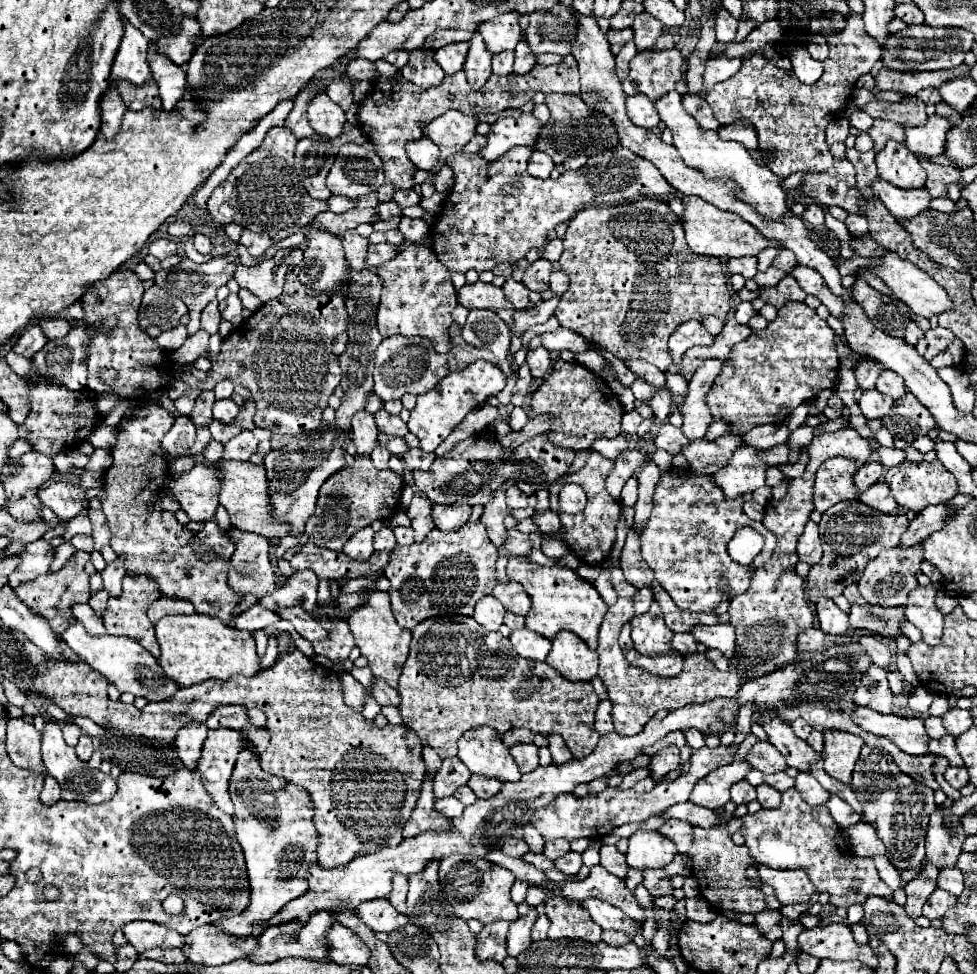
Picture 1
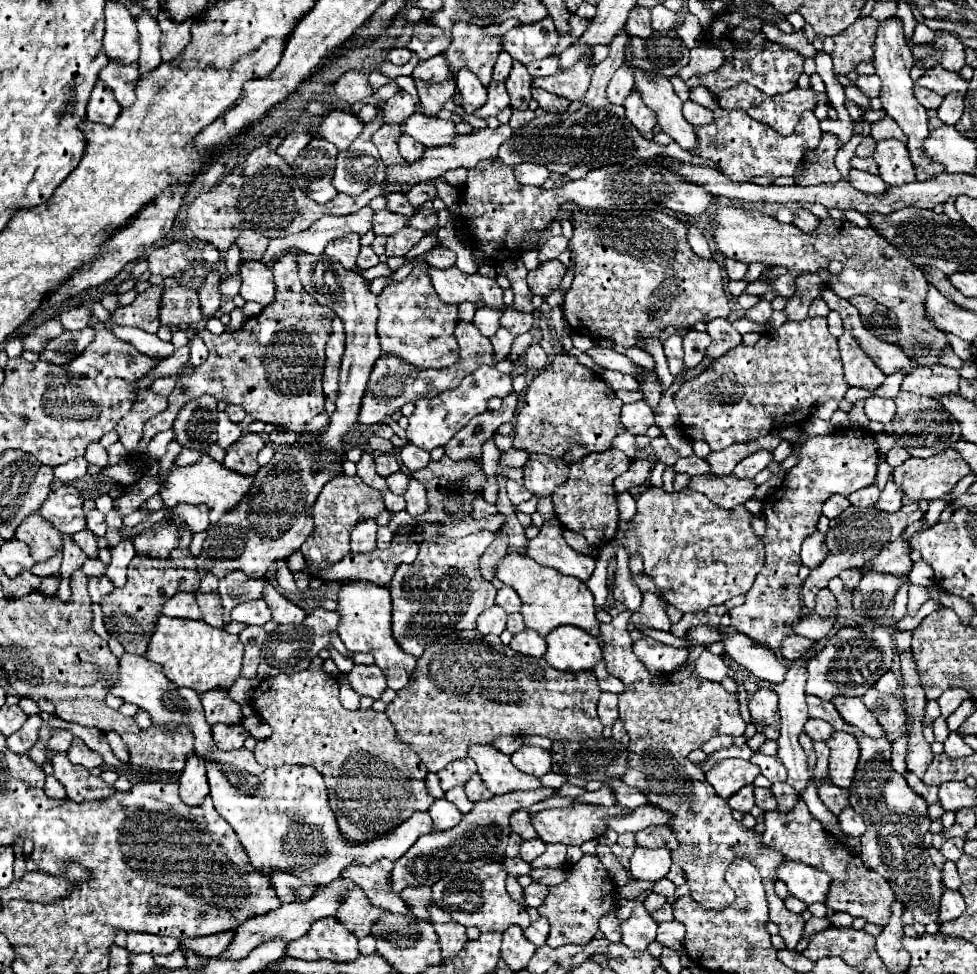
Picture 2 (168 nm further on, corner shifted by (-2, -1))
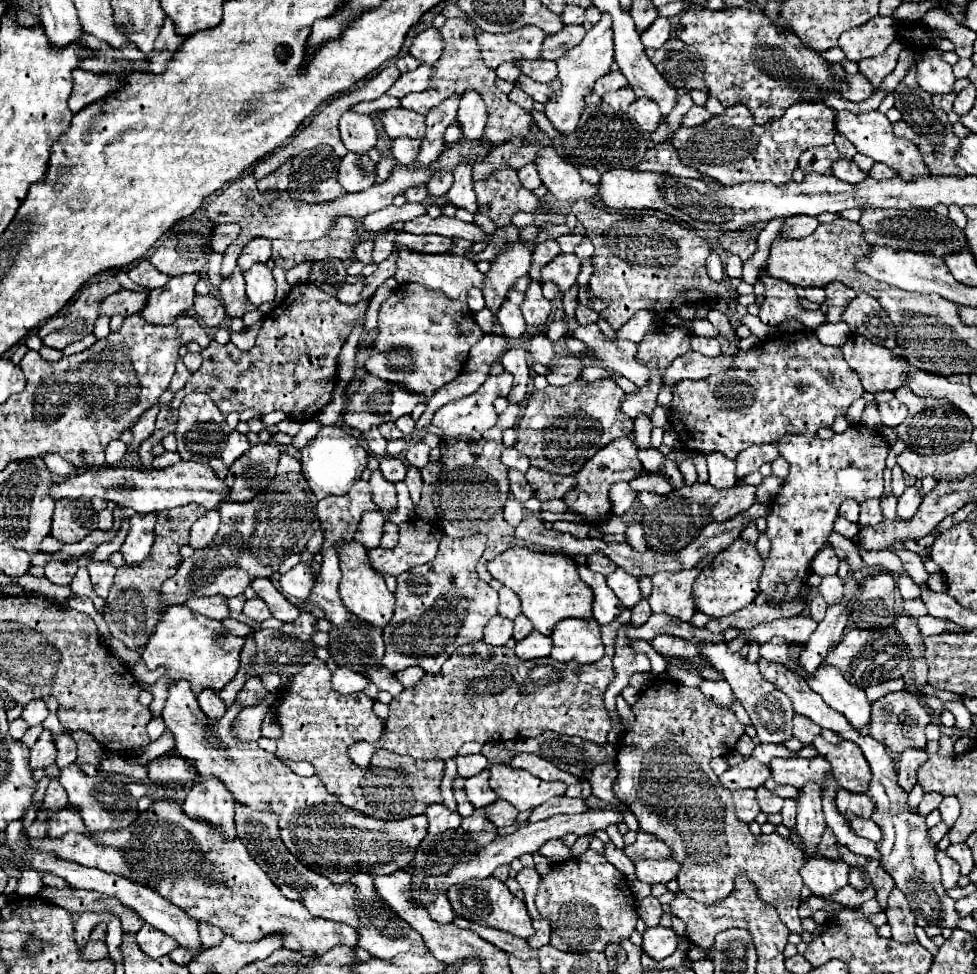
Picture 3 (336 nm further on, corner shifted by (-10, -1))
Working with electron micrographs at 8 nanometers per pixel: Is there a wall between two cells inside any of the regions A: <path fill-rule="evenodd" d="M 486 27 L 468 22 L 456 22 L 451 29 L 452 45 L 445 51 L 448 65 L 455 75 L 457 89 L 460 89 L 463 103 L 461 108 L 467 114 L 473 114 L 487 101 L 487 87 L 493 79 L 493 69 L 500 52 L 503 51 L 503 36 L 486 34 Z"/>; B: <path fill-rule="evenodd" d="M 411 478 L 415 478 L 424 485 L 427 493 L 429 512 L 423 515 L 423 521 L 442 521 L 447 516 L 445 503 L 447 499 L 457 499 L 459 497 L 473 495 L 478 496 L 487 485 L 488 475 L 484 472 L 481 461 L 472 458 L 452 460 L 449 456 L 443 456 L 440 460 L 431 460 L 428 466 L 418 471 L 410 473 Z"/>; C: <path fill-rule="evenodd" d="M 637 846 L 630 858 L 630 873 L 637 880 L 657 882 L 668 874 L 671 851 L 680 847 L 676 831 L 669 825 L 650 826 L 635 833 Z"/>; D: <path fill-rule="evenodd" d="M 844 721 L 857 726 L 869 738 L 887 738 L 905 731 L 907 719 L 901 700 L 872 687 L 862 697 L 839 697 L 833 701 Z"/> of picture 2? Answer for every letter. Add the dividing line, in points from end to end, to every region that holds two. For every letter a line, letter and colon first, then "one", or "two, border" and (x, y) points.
A: two, border (456, 74), (461, 67), (465, 66), (486, 87)
B: one
C: two, border (637, 846), (662, 846), (671, 850)
D: two, border (861, 697), (860, 700), (890, 737)

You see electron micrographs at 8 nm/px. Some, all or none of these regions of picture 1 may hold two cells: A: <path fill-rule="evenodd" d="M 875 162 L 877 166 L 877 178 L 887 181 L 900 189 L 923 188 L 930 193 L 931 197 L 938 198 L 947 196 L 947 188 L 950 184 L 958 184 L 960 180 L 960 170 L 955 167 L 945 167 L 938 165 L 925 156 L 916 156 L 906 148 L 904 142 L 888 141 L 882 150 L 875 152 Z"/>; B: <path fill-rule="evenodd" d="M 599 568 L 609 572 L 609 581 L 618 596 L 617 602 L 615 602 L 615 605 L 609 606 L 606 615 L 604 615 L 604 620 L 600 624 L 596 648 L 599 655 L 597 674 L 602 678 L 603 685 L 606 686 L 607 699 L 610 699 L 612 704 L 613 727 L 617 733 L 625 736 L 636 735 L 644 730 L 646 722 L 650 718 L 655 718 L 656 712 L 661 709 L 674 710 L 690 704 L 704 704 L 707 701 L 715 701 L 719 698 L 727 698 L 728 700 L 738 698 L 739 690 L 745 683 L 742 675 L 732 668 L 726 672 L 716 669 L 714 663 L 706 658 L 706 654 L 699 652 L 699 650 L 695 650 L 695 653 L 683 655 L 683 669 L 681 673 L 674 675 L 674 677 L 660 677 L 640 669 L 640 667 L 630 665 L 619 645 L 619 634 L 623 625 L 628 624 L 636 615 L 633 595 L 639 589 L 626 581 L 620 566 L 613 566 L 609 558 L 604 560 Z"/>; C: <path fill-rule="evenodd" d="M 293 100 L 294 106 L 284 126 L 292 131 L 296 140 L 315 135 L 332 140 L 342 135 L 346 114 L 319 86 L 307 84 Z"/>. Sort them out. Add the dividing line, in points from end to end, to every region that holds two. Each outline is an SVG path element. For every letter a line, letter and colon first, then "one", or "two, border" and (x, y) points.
A: two, border (917, 156), (917, 161), (926, 175), (923, 187)
B: one
C: two, border (319, 90), (306, 107), (307, 121), (316, 134)

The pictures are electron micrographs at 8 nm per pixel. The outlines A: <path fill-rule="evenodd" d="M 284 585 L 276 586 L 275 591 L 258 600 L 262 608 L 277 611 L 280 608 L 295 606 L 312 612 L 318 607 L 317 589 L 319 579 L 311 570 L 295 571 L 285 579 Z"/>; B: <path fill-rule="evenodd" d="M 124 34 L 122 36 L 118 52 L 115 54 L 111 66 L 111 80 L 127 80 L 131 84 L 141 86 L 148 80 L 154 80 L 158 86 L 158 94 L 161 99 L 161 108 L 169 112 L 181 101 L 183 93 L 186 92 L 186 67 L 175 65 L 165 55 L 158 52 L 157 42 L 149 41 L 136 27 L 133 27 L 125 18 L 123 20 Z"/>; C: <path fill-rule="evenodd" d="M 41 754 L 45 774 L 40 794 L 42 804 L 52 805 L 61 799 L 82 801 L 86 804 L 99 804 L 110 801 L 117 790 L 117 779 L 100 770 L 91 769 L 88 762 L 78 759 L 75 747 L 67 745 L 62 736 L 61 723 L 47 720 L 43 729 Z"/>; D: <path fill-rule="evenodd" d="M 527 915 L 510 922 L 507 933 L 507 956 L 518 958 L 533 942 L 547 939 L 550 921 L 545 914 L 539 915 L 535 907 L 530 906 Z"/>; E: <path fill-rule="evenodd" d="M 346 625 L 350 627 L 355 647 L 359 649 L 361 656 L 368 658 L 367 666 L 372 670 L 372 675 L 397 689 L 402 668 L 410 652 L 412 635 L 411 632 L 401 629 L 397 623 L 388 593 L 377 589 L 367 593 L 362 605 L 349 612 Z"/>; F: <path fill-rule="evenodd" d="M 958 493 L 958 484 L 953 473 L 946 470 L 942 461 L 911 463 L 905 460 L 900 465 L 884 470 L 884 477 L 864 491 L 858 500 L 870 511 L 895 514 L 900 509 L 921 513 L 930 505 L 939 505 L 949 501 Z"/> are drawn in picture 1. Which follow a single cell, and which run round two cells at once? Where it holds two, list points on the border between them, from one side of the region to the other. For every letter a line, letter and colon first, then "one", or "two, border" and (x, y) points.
A: one
B: two, border (150, 41), (148, 43), (147, 59), (151, 79)
C: two, border (46, 773), (59, 784), (61, 798)
D: two, border (539, 916), (534, 920), (530, 931), (530, 938), (533, 941)
E: one
F: two, border (883, 477), (890, 494), (900, 508)

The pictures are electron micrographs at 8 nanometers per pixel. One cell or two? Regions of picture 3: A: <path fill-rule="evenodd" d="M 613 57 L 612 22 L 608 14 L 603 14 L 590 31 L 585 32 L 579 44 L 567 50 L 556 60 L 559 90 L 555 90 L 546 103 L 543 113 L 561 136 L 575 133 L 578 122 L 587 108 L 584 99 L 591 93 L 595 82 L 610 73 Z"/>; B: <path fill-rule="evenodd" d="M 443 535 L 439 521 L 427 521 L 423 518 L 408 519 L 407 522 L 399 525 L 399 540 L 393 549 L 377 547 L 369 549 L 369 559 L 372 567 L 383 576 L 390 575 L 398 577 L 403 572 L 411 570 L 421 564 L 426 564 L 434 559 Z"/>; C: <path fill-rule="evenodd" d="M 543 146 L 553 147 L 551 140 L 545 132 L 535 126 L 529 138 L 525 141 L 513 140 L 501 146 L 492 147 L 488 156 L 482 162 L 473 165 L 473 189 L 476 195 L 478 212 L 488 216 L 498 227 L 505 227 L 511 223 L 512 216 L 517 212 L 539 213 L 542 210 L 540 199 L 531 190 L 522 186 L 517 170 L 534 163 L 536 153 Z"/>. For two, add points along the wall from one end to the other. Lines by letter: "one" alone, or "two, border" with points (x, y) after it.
A: one
B: one
C: two, border (516, 171), (512, 167), (503, 167), (490, 177), (474, 182)

